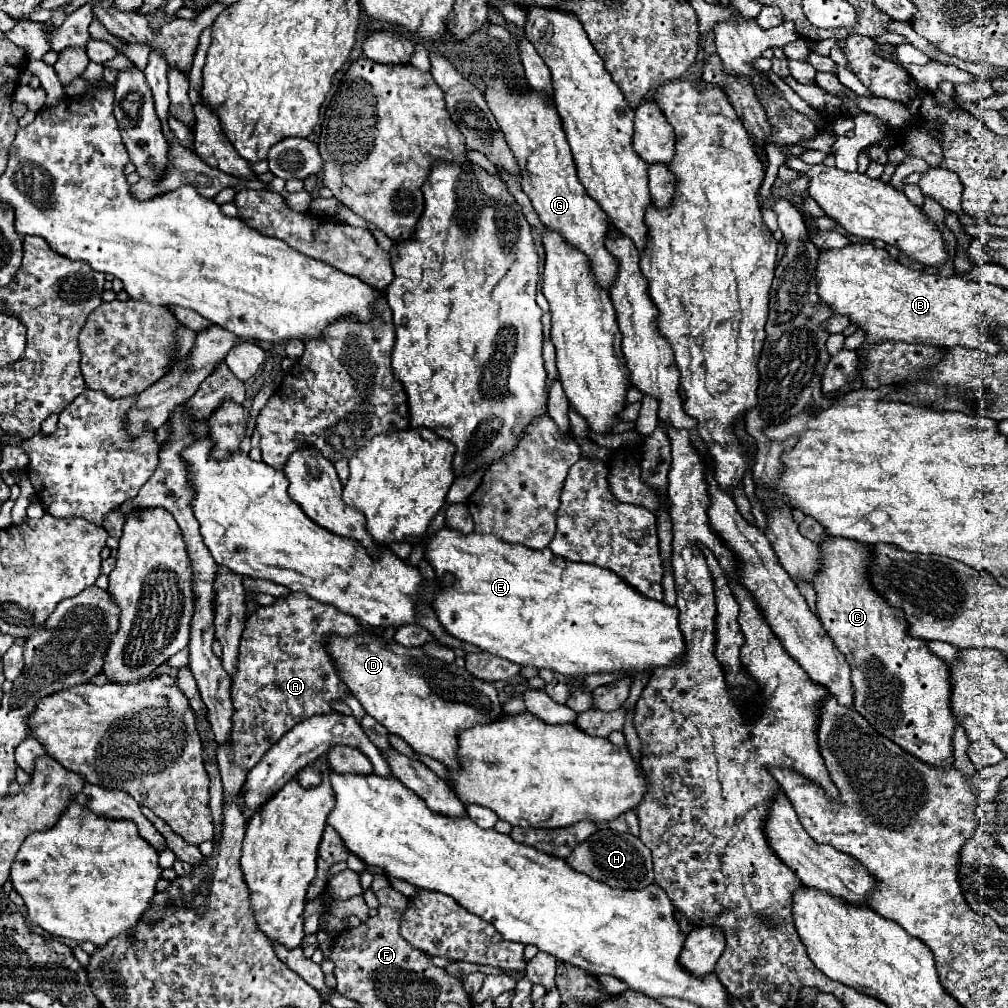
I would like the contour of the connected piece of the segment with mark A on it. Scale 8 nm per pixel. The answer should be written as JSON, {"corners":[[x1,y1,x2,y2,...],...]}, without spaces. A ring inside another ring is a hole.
{"corners":[[288,594,284,598,278,598,272,606,264,606,256,610,248,620,246,628,242,632,240,640,240,656,238,656,238,668,232,676,232,704,234,704,234,716,232,716,232,746,222,748,218,746,218,770,224,784,224,800,234,798,244,780,246,772,254,768,262,756,278,742,290,728,300,724,306,718,312,718,316,714,330,714,332,702,344,700,350,690,338,676,336,662,332,662,332,656,328,654,328,638,330,636,358,636,366,634,366,628,356,622,356,618,350,618,348,614,342,614,340,610,334,610,334,606,326,606,322,602,314,602,308,594]]}

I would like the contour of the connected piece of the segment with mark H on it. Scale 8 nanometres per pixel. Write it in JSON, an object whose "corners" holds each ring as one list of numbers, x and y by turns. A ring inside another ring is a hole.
{"corners":[[602,828,596,834,592,834,586,842,578,844,574,852,566,858,566,862,582,874,588,874,594,880,606,882,614,888,632,888,640,890,652,884,654,872,652,872,652,856,650,850,642,844,640,838,632,834,622,834,612,828]]}

